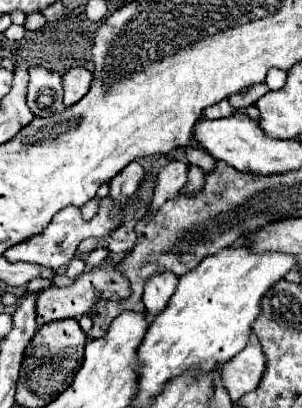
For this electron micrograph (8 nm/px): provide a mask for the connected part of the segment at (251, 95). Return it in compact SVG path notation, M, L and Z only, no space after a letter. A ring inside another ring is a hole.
M254 84L254 86L246 88L244 92L236 92L236 94L228 96L228 102L230 102L236 110L240 110L240 108L248 108L248 106L256 104L258 98L262 98L266 92L270 92L270 88L268 88L266 84Z

